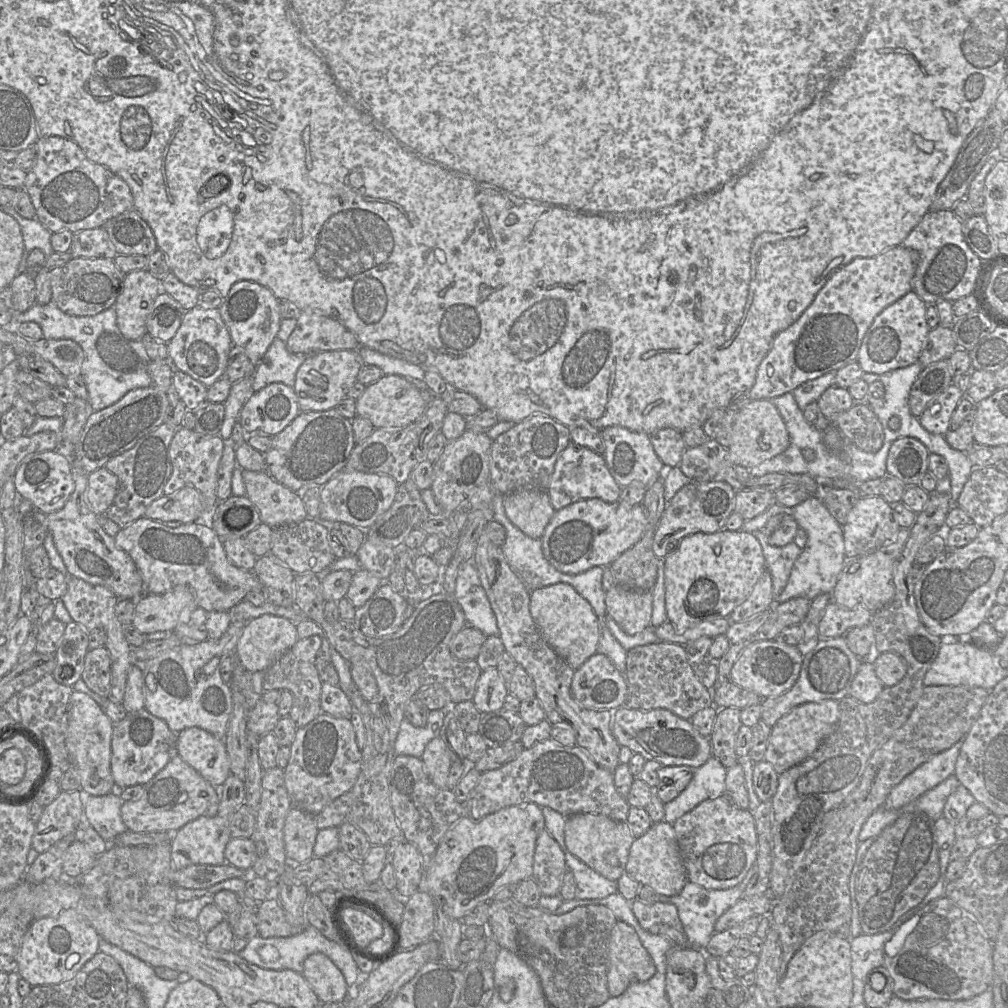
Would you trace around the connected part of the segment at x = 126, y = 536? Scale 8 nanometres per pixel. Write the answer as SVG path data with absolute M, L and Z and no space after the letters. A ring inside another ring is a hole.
M145 516L137 519L120 531L114 537L116 546L132 558L143 581L143 594L163 594L175 587L187 586L195 591L197 606L208 613L229 611L244 600L252 591L263 591L263 585L252 571L246 571L232 564L226 556L223 541L217 536L211 525L198 520L182 523L179 527L168 527L163 523Z

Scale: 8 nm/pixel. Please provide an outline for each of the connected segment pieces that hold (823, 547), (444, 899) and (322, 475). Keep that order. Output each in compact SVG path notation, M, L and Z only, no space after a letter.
M813 495L799 505L788 507L788 509L792 509L792 514L790 515L796 520L799 528L806 531L807 542L793 565L787 585L781 594L775 598L775 603L785 602L795 597L805 597L813 600L820 594L831 594L839 579L846 558L842 525L830 514L823 502Z
M535 803L509 806L480 820L464 816L442 837L418 891L440 899L443 911L461 920L477 905L493 900L501 887L532 878L536 841L544 829L542 809Z
M336 409L300 411L288 426L272 437L271 446L264 454L267 472L279 483L301 494L307 485L323 486L335 474L343 470L355 445L351 420L340 415Z

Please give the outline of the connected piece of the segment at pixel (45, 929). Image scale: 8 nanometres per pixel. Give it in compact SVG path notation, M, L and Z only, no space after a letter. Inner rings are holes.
M67 909L56 916L37 919L22 939L17 971L32 987L70 980L99 952L100 939L97 931L75 909ZM73 953L79 954L80 960L71 969L67 969L66 960Z

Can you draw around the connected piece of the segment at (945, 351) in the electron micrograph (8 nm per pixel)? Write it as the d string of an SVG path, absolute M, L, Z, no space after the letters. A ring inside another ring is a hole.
M937 325L935 328L930 329L925 347L918 361L926 367L937 361L949 359L957 348L952 328Z

